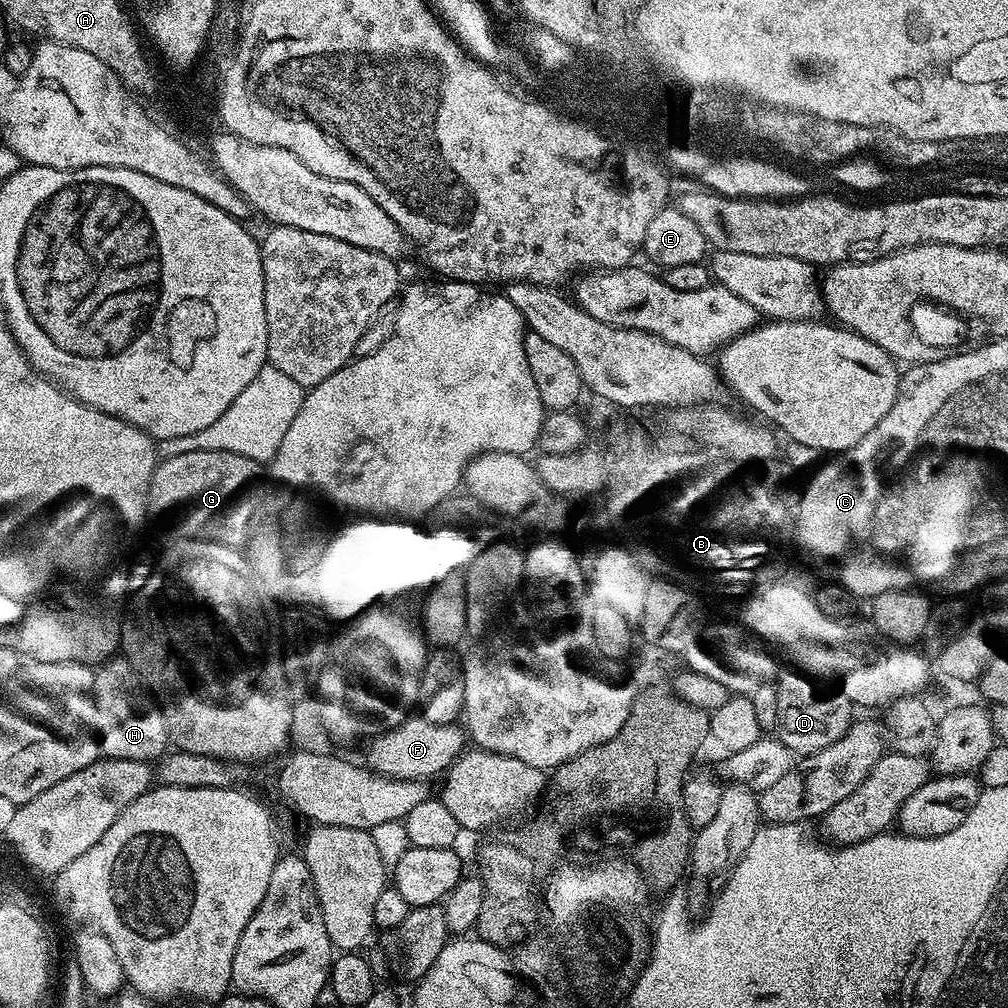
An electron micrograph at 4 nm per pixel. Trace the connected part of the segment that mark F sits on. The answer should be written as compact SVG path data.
M416 714L408 717L398 727L373 737L367 745L369 748L365 763L371 771L393 780L427 781L451 768L453 762L463 755L467 742L467 733L461 725L432 723Z

